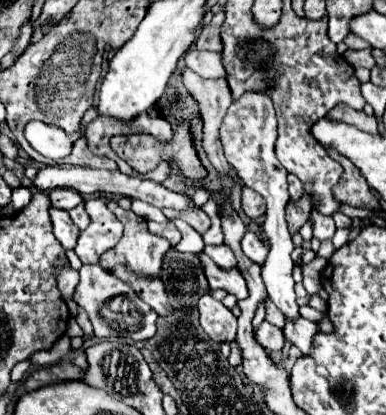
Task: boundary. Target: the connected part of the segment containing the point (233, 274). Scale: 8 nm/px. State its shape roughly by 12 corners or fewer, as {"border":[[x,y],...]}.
{"border":[[205,253],[197,257],[211,289],[227,289],[247,297],[247,285],[237,267],[221,269]]}

